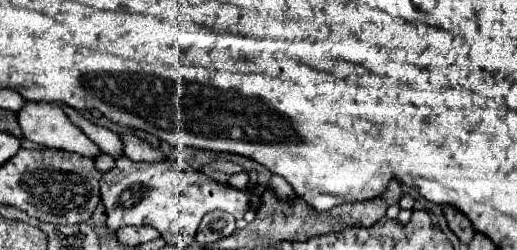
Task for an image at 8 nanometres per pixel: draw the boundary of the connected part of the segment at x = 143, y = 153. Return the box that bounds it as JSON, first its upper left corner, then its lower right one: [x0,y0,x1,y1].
[121,134,167,162]

